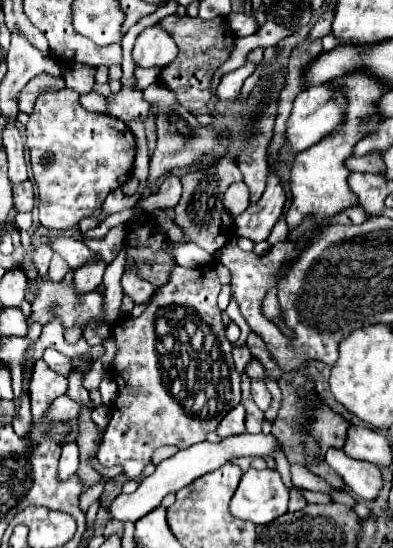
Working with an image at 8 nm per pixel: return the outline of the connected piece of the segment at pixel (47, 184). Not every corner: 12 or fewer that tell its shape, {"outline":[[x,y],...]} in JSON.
{"outline":[[42,94],[26,124],[40,224],[72,232],[134,170],[136,138]]}

